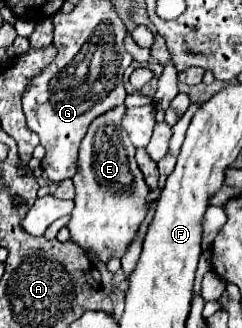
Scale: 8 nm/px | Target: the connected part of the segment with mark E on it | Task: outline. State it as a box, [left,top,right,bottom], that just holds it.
[67,106,149,262]

